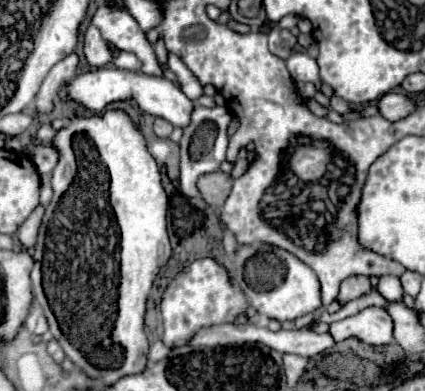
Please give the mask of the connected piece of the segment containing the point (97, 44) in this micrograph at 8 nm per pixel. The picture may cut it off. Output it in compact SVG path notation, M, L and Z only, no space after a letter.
M88 25L84 31L84 57L92 67L104 67L114 59L108 43L102 39L100 31L94 25Z

